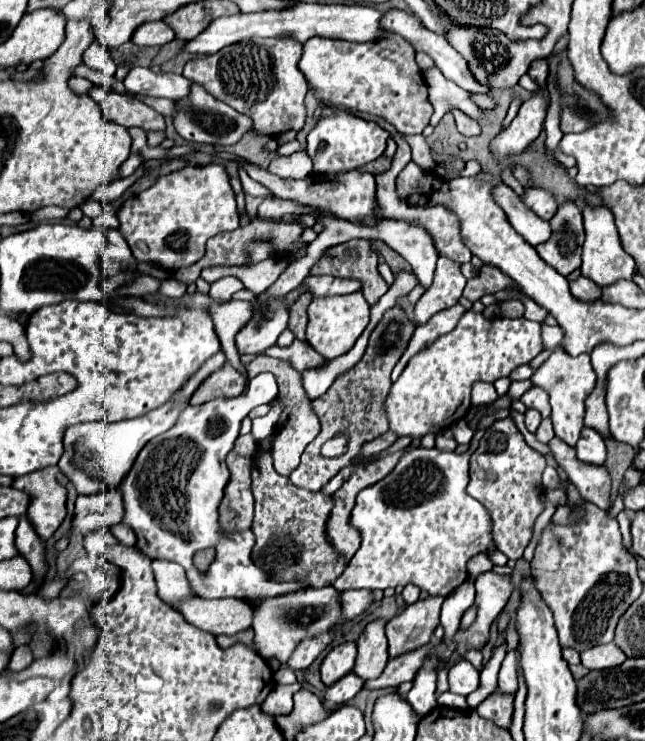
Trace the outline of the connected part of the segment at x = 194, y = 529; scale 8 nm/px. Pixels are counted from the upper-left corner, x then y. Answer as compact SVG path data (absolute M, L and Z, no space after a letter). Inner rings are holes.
M268 372L258 374L252 378L246 386L246 390L236 396L236 398L214 398L202 406L190 406L180 412L176 426L172 426L168 432L152 438L142 452L138 454L132 470L126 474L126 478L120 484L120 490L124 494L124 508L126 516L124 522L136 532L136 548L146 554L148 558L162 558L162 560L172 560L184 566L186 578L190 584L190 590L198 598L240 598L248 604L256 604L260 598L268 596L284 596L296 590L308 588L306 582L276 582L262 568L258 568L252 558L252 546L254 546L254 534L252 530L242 530L242 532L222 532L218 524L218 506L224 496L226 482L230 478L228 466L226 466L226 454L234 448L234 442L240 432L242 420L248 416L248 412L260 404L268 404L272 398L278 394L278 384L276 378ZM204 548L214 548L216 550L216 560L210 564L208 574L200 574L196 566L192 564L192 556L198 550Z

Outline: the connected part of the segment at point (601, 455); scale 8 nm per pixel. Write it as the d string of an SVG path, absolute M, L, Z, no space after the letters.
M584 428L576 446L576 456L586 464L602 466L606 462L606 444L602 436L592 428Z

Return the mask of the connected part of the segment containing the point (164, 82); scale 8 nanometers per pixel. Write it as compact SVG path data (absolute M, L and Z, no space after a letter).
M134 66L124 80L126 90L134 96L152 96L170 100L184 98L190 92L190 84L192 82L180 74L162 74L162 72L158 74L152 72L150 68L140 66Z

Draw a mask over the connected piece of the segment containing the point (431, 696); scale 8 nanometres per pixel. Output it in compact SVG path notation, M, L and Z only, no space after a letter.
M428 658L414 678L414 688L406 694L406 702L418 716L426 716L436 706L436 660Z

